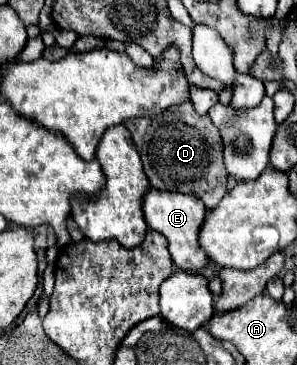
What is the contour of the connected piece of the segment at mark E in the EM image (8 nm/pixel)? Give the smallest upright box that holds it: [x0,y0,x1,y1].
[144,189,208,273]

